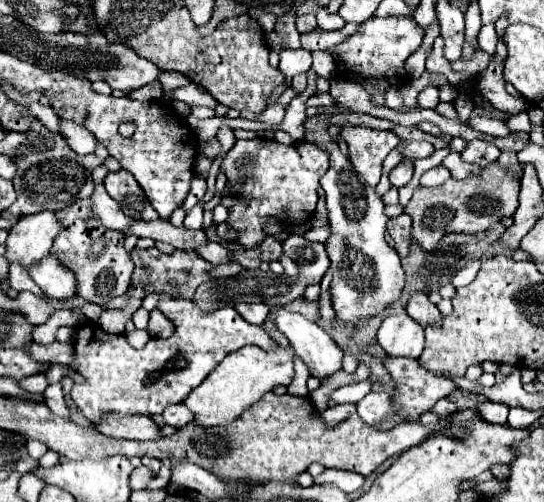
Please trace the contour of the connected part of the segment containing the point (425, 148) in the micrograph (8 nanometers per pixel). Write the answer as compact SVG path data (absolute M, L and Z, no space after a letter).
M408 141L406 147L402 149L402 155L408 159L420 159L420 157L430 157L434 153L434 145L428 141Z

